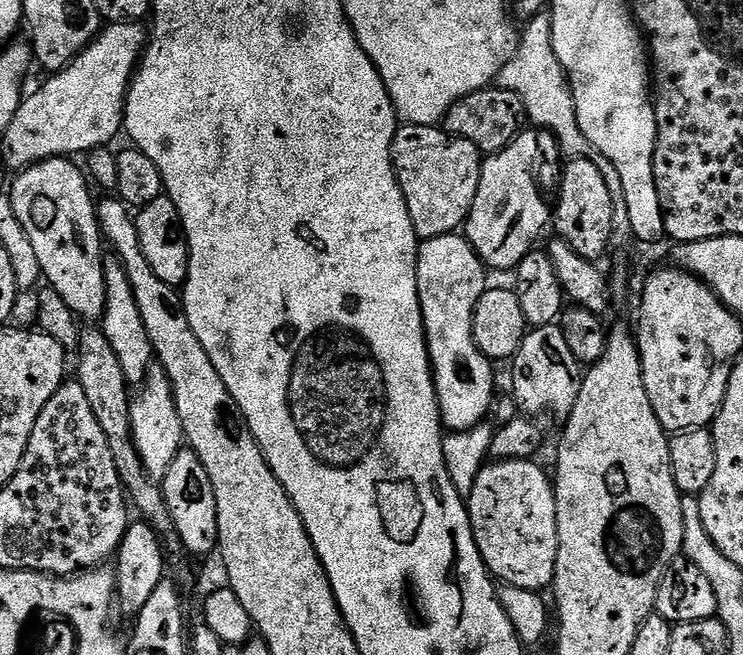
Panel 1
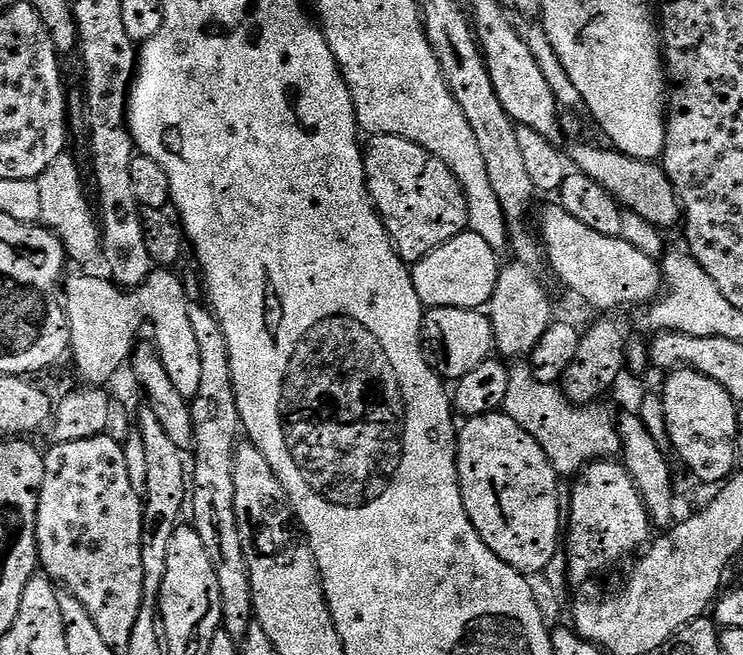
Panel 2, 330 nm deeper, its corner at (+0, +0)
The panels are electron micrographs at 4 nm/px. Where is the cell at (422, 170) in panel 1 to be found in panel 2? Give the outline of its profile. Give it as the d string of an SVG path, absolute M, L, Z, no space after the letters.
M373 136L363 145L364 177L368 183L368 194L372 197L380 219L383 220L388 238L396 248L396 253L411 266L417 264L426 254L430 254L438 246L450 242L468 227L468 211L466 210L466 194L458 182L458 178L434 154L430 154L422 146L397 136Z

